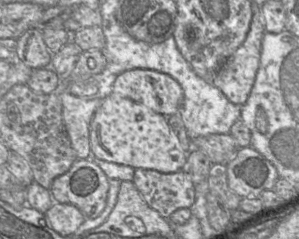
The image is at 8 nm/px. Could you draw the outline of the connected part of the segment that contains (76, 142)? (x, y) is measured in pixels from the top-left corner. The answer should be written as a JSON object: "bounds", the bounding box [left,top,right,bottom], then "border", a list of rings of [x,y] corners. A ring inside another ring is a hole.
{"bounds":[60,90,103,159],"border":[[[66,90],[60,93],[60,100],[64,127],[72,148],[79,159],[87,159],[91,154],[90,122],[103,100],[97,96],[80,98]]]}

